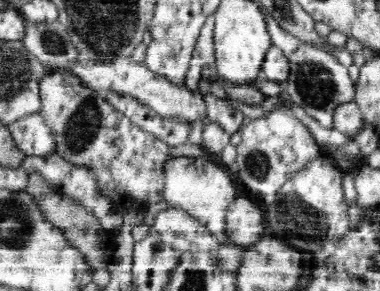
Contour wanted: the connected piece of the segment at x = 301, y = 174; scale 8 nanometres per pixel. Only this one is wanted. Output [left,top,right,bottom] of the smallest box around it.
[280,158,349,238]

